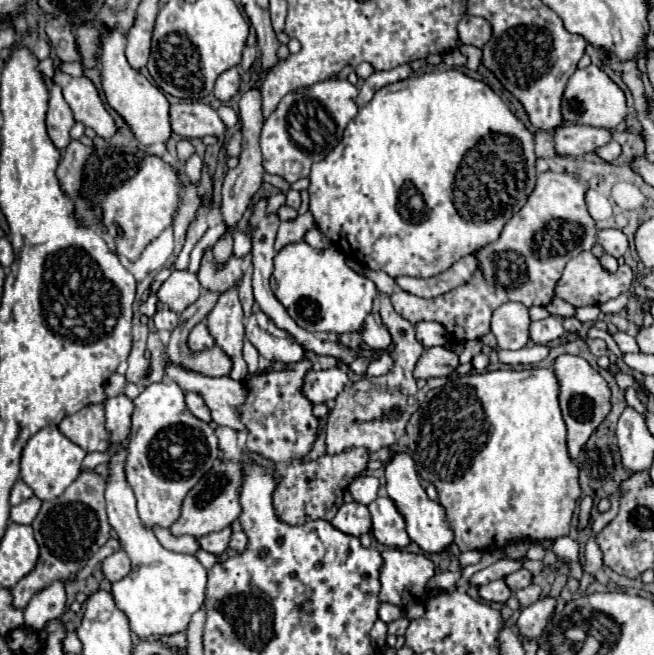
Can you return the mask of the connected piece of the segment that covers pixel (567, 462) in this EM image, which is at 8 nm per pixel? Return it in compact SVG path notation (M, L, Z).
M526 368L526 370L494 370L484 374L466 374L466 376L452 376L452 382L446 382L442 388L430 390L426 398L420 402L420 408L412 414L408 426L406 426L406 438L404 444L410 448L412 458L416 462L418 474L432 482L438 490L438 500L448 512L448 522L454 530L454 544L460 548L460 552L478 550L478 552L492 552L492 550L504 550L506 546L514 542L544 542L544 540L556 540L560 536L566 536L570 530L572 514L582 498L582 488L578 482L578 466L568 454L566 448L566 424L560 414L558 406L558 384L556 376L548 368Z

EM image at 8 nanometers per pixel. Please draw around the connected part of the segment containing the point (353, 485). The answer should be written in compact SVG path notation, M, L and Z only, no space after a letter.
M358 476L348 486L348 492L352 494L352 498L360 504L370 504L372 500L376 500L378 490L380 490L380 482L378 478L372 478L372 476Z

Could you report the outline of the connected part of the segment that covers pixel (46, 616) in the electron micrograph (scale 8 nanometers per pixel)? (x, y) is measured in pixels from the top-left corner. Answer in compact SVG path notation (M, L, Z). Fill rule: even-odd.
M56 582L48 586L44 592L38 592L28 608L24 610L24 626L32 628L34 632L42 630L50 620L56 620L64 614L66 606L66 594L64 594L64 584Z

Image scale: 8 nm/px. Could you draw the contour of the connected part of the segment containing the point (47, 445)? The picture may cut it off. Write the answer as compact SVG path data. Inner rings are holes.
M46 426L26 442L20 460L20 476L40 500L52 500L60 496L78 478L84 456L86 450L68 440L58 426Z

